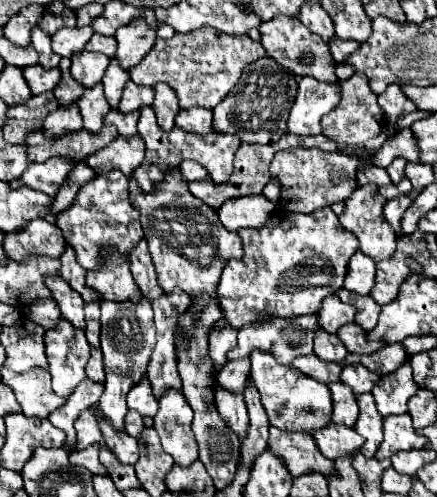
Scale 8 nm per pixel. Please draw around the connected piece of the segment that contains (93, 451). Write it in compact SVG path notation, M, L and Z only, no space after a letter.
M91 445L87 449L81 449L81 451L73 451L69 455L69 461L71 465L79 465L79 467L85 467L89 469L93 475L103 475L107 473L107 469L101 465L99 461L99 447L101 445Z

